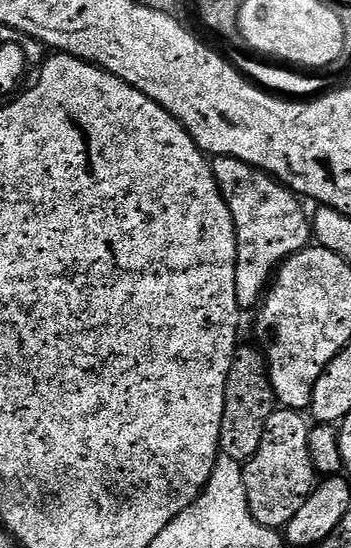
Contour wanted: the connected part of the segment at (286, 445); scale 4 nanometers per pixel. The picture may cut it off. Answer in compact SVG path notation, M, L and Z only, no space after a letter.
M276 408L273 416L269 416L269 424L265 424L265 436L261 436L261 448L257 448L257 452L243 466L245 496L249 500L249 508L255 519L270 530L282 531L286 528L289 520L297 516L301 504L309 500L317 485L317 475L309 460L309 422L303 417L300 411Z

